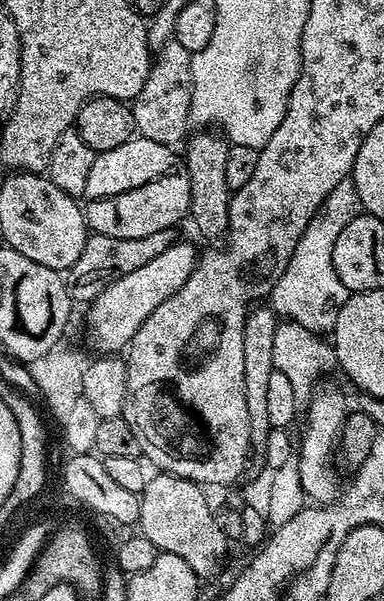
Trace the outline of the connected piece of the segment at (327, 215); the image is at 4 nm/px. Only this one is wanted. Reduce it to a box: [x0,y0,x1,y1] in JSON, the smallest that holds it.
[271,177,360,336]

